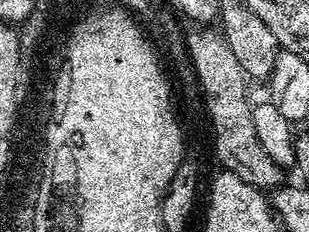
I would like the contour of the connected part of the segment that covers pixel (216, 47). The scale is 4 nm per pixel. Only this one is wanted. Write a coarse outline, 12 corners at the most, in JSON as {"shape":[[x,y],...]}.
{"shape":[[223,33],[186,41],[216,158],[258,191],[285,171],[254,130],[253,103]]}

